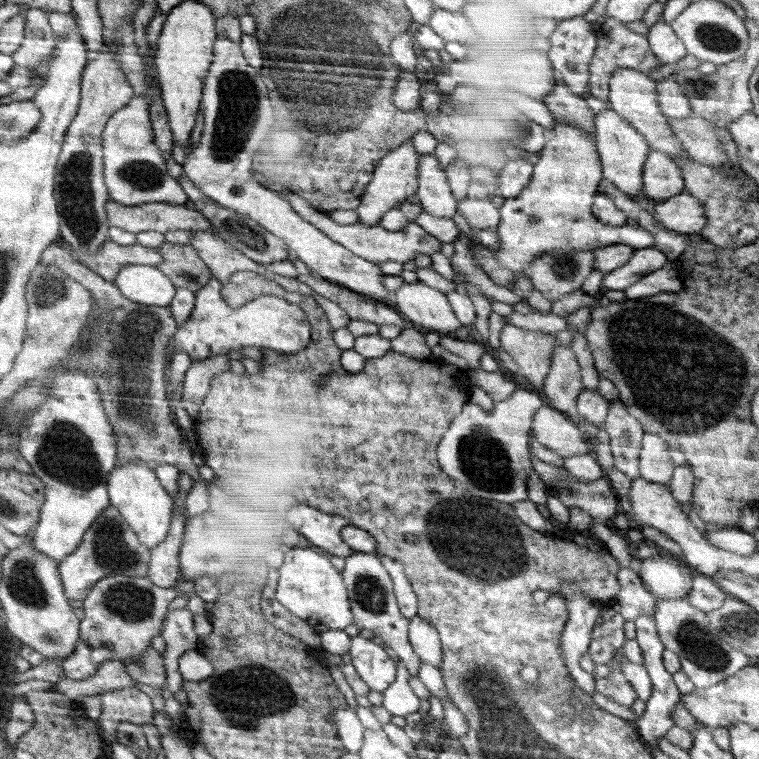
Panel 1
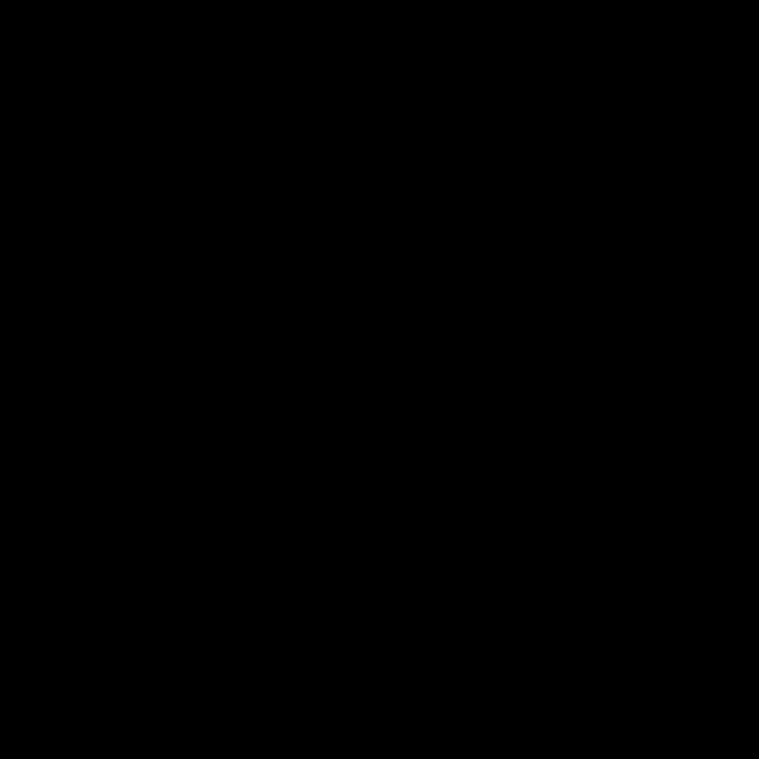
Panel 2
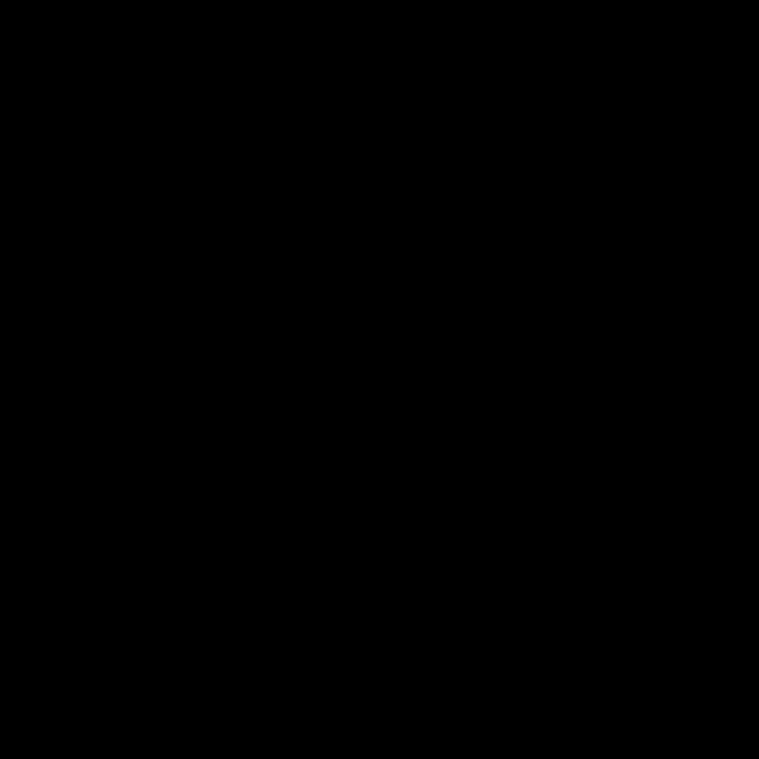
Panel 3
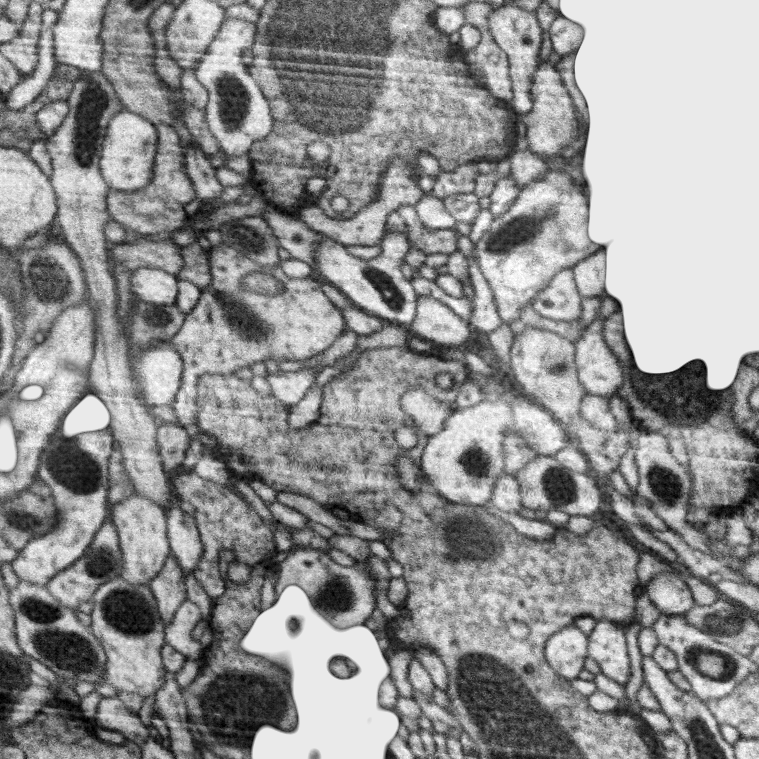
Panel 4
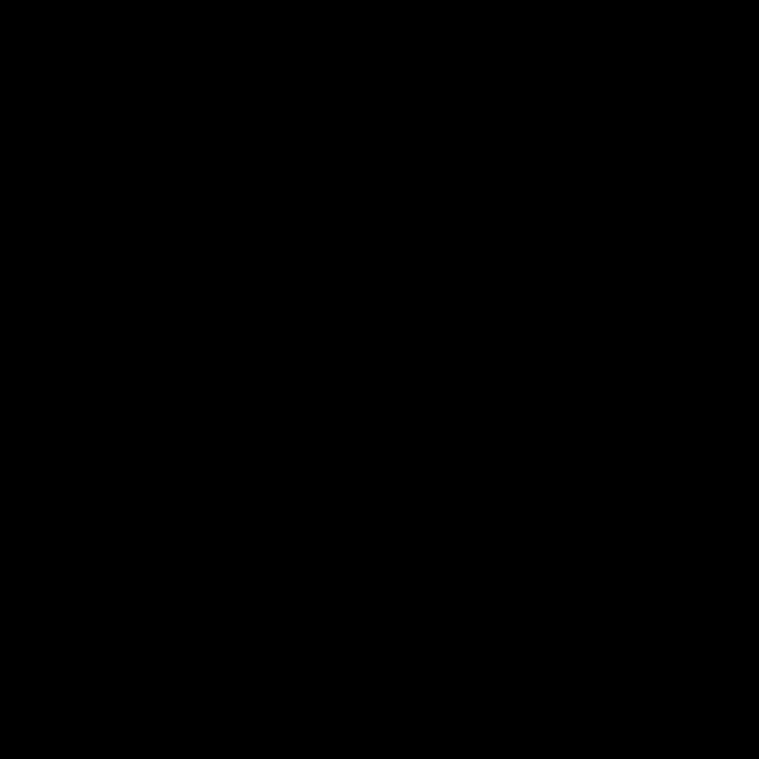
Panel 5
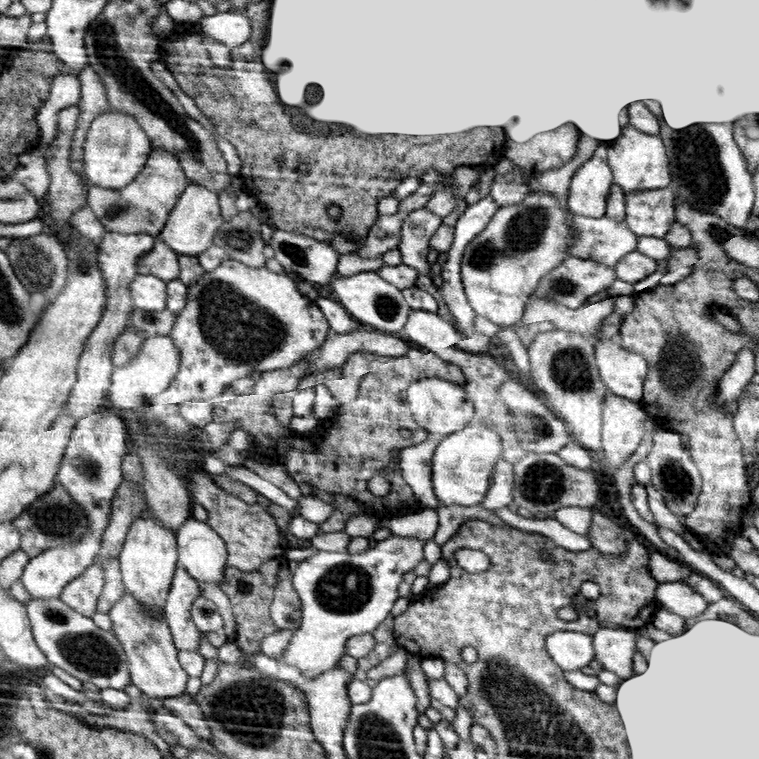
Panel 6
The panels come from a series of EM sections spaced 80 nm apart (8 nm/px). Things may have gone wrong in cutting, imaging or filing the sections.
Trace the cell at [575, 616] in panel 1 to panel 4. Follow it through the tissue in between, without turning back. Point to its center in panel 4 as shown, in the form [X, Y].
[566, 652]

